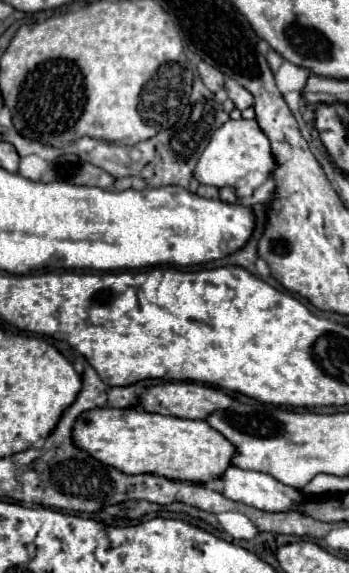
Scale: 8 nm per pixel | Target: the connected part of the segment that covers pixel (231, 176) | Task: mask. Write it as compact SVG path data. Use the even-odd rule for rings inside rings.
M238 119L224 123L210 139L208 147L200 155L200 161L194 169L194 177L212 187L234 187L238 199L250 197L274 171L278 163L274 159L270 141L260 129L256 119Z

